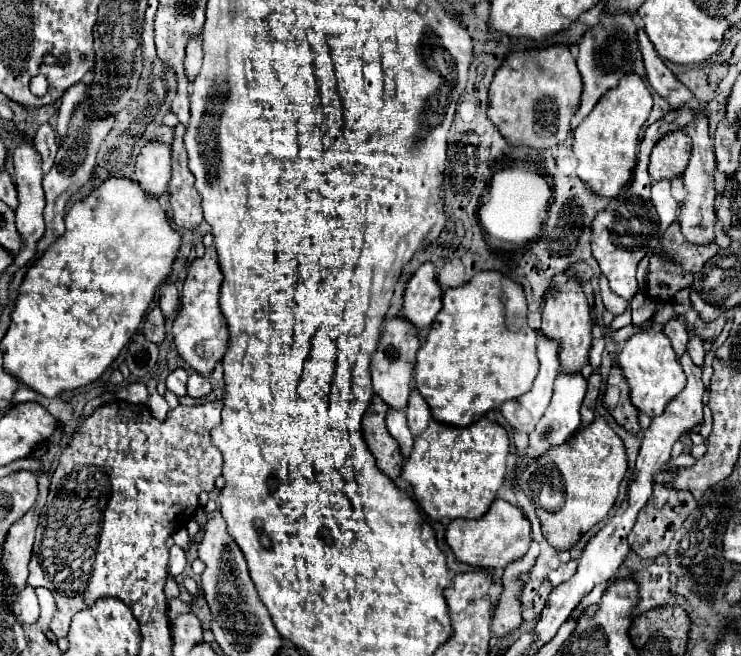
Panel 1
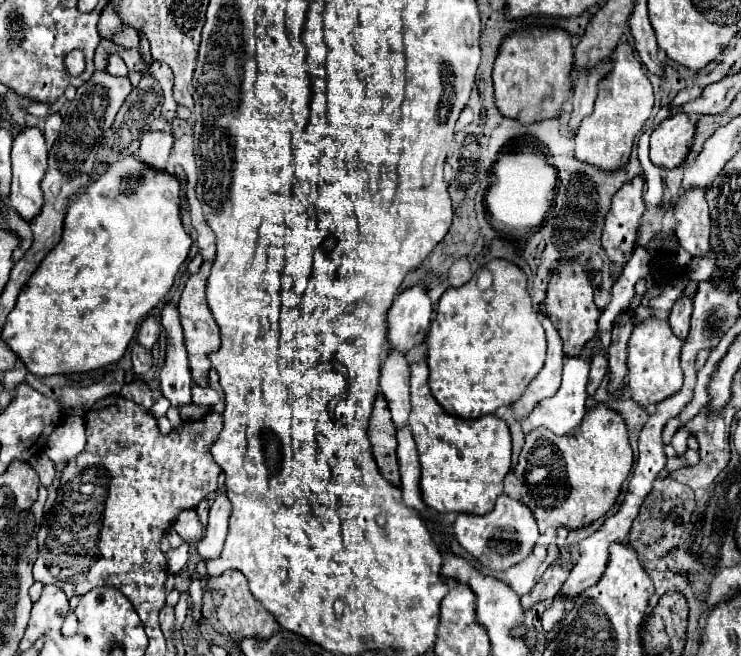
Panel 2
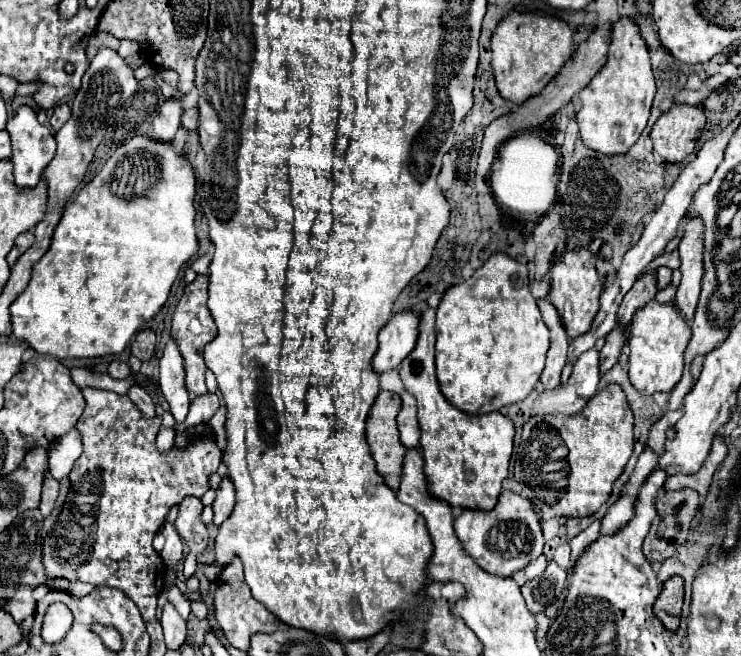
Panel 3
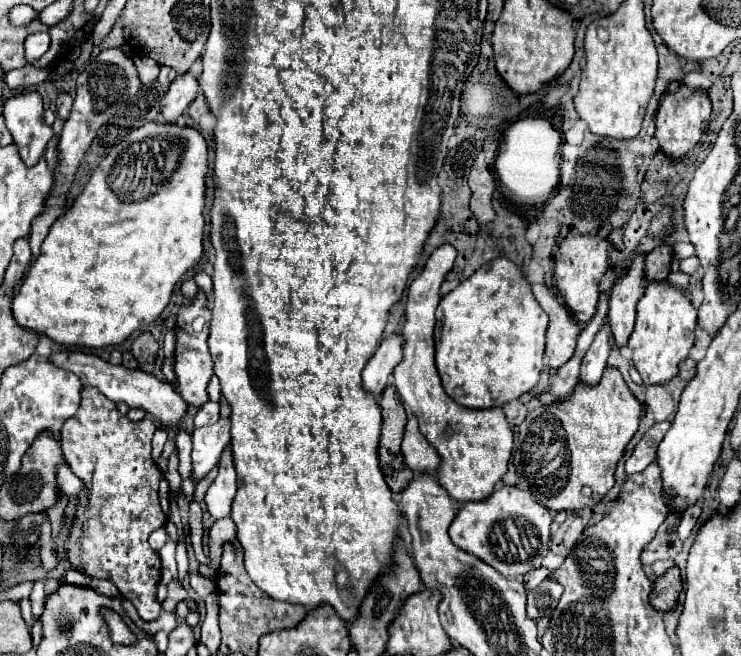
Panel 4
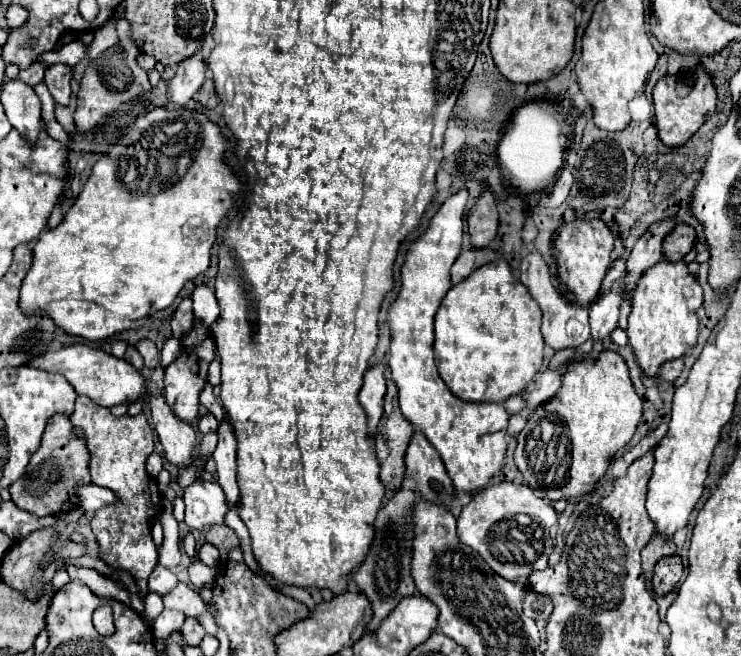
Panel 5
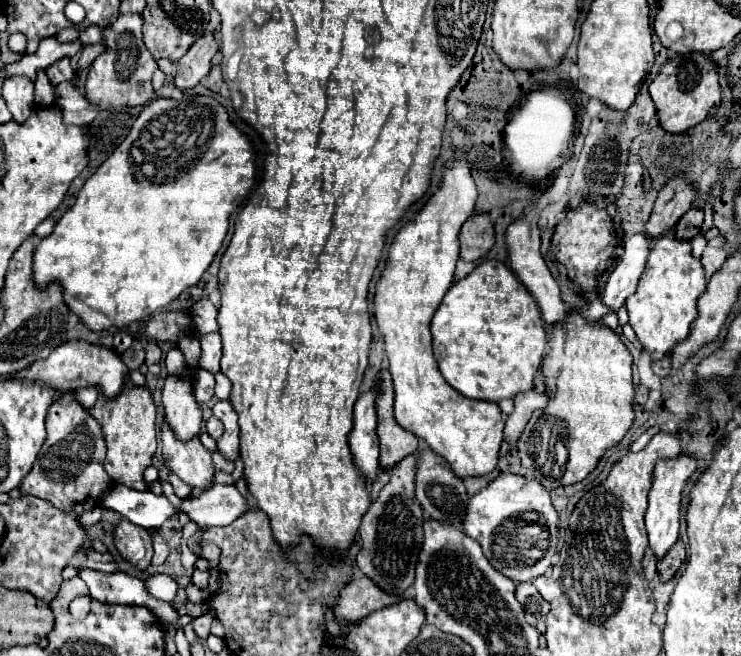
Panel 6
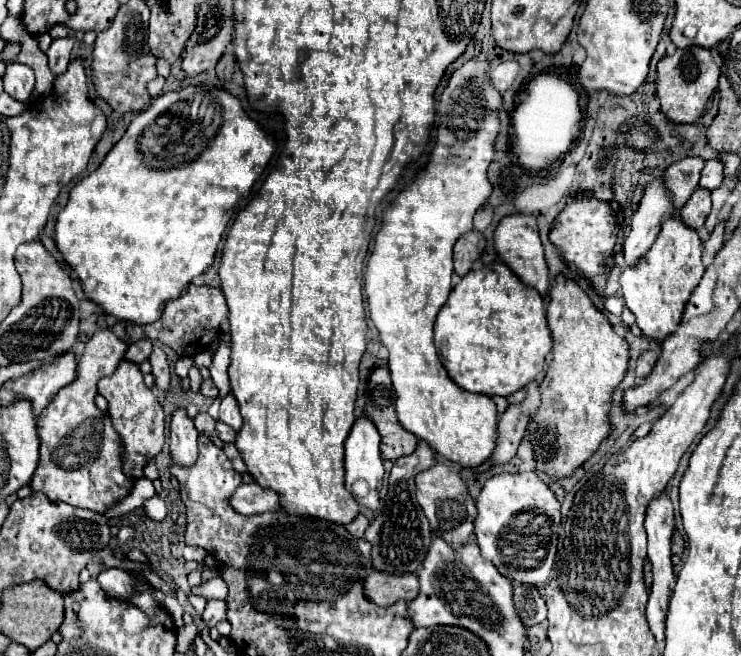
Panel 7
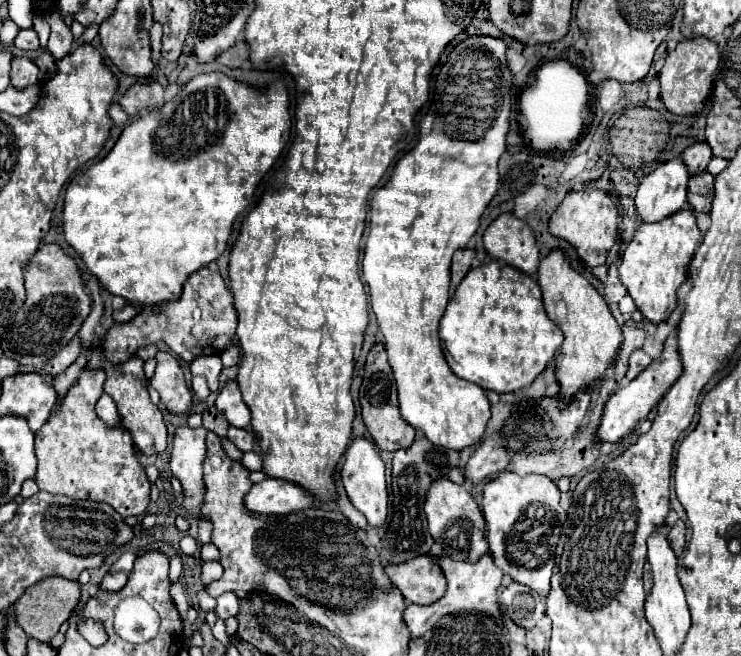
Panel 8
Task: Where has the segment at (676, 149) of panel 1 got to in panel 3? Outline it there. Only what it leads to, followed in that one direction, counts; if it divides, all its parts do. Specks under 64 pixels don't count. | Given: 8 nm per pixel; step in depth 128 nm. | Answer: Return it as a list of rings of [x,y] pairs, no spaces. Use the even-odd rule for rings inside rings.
[[[674,104],[652,126],[650,138],[654,142],[654,152],[660,154],[664,162],[682,162],[688,154],[694,152],[696,140],[704,126],[706,116],[700,106]]]

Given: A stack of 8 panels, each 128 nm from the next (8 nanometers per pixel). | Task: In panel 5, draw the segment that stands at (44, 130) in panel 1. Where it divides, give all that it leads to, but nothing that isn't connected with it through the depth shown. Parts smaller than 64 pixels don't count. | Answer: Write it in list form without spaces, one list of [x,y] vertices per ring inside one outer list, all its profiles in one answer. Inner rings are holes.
[[[52,64],[46,70],[46,86],[50,88],[52,98],[60,104],[60,106],[68,106],[70,104],[70,80],[72,80],[72,68],[66,64]]]

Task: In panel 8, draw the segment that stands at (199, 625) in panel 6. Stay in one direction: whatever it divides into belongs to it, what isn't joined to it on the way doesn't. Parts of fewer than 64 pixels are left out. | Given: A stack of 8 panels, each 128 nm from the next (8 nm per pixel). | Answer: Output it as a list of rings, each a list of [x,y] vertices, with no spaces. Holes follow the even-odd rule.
[[[226,592],[226,594],[222,594],[216,602],[218,602],[218,604],[216,604],[214,612],[216,612],[216,616],[218,616],[220,620],[226,620],[226,618],[230,618],[230,616],[236,616],[236,614],[238,614],[240,600],[236,598],[236,594],[234,594],[234,592]]]

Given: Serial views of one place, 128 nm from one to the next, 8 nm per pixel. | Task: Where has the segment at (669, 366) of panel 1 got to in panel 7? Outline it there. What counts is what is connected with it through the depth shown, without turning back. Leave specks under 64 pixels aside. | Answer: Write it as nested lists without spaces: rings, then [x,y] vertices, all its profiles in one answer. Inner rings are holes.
[[[668,218],[662,230],[636,268],[628,268],[620,276],[622,296],[628,310],[636,316],[636,324],[644,336],[654,342],[662,342],[676,332],[690,292],[698,286],[702,274],[702,240],[696,230],[688,228],[680,218]]]

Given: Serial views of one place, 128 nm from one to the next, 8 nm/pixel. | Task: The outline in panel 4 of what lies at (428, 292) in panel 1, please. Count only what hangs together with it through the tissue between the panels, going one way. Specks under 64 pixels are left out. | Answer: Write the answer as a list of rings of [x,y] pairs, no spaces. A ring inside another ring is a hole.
[[[392,334],[380,342],[378,350],[368,360],[368,364],[362,372],[362,380],[364,380],[364,388],[368,392],[372,392],[374,396],[380,398],[390,372],[402,360],[402,346],[404,346],[404,336]]]

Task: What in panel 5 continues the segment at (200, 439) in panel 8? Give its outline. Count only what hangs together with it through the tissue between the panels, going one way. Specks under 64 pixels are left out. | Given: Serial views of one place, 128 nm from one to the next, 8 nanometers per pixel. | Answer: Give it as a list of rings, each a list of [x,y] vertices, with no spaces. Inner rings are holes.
[[[194,320],[192,328],[180,338],[180,354],[178,358],[166,368],[164,374],[164,396],[166,402],[170,404],[170,408],[174,410],[174,414],[188,422],[194,424],[198,420],[198,408],[200,408],[200,392],[204,388],[204,384],[208,382],[208,366],[210,362],[216,358],[216,348],[214,348],[214,340],[210,334],[210,328],[206,324],[202,324],[200,320]]]

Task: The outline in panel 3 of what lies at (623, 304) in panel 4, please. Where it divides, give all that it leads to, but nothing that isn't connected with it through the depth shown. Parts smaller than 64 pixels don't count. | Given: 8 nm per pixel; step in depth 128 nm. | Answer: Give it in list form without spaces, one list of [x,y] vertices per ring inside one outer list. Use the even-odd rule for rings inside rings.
[[[614,328],[614,330],[606,336],[604,348],[600,350],[600,372],[602,372],[602,374],[606,374],[606,372],[618,362],[618,356],[620,356],[620,352],[622,352],[622,346],[626,346],[624,332],[620,332],[620,328]]]

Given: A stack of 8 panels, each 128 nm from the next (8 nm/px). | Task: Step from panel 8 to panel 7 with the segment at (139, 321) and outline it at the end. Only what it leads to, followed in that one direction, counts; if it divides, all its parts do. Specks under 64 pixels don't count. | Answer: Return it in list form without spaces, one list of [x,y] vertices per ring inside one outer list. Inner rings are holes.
[[[190,284],[186,294],[164,304],[164,312],[162,312],[160,320],[152,322],[152,324],[128,324],[126,332],[132,338],[132,342],[160,340],[162,344],[170,346],[178,356],[192,356],[192,354],[206,352],[210,348],[212,340],[218,338],[220,330],[226,332],[226,326],[228,326],[228,306],[226,306],[222,290]],[[110,328],[98,330],[78,362],[78,376],[72,384],[62,388],[56,398],[38,416],[40,434],[40,462],[30,480],[34,492],[42,492],[52,502],[66,502],[92,512],[106,512],[120,500],[124,500],[134,486],[120,470],[120,440],[106,412],[100,412],[94,404],[96,382],[102,376],[114,374],[122,362],[126,344],[112,334]]]

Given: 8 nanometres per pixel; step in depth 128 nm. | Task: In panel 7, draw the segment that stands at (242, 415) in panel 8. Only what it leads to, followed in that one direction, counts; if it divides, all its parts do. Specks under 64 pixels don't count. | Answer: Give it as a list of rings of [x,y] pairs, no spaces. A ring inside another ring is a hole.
[[[226,396],[222,398],[222,404],[220,404],[220,420],[228,426],[232,426],[234,430],[240,430],[242,426],[242,416],[238,412],[238,404],[236,404],[236,398],[234,396]]]

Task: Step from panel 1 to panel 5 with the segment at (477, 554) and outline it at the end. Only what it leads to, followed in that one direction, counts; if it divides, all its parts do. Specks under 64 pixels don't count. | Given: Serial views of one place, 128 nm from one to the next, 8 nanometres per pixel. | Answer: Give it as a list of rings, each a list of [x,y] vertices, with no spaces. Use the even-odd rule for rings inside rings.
[[[502,482],[486,486],[472,496],[458,516],[456,532],[460,542],[476,550],[496,574],[506,580],[518,580],[548,566],[548,556],[554,548],[554,540],[550,536],[552,524],[556,524],[554,508],[544,500],[538,500],[532,488]]]

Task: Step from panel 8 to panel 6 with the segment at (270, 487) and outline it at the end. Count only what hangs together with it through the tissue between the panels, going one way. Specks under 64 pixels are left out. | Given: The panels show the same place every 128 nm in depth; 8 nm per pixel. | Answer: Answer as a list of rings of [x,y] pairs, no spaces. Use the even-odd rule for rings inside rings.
[[[212,486],[204,492],[196,492],[180,504],[180,512],[200,528],[228,526],[246,510],[248,504],[234,486]]]

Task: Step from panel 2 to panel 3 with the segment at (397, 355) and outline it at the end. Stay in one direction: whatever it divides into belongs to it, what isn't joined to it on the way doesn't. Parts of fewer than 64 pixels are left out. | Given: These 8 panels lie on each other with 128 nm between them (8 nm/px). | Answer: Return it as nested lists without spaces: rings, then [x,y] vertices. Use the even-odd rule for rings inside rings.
[[[402,392],[402,408],[396,416],[398,430],[400,430],[400,440],[406,448],[420,448],[420,428],[416,420],[416,400],[410,392]]]

